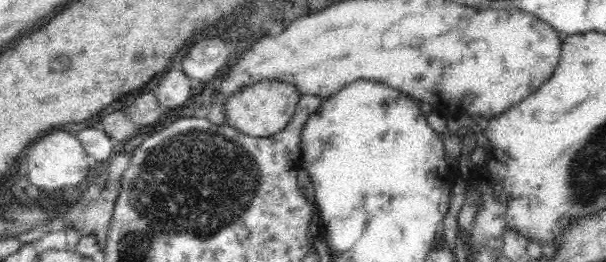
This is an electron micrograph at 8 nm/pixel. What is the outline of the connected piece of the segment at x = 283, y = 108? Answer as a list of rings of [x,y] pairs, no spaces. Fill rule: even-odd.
[[[263,81],[243,87],[232,99],[225,101],[226,124],[250,137],[272,137],[291,122],[302,96],[296,86],[278,81]]]

